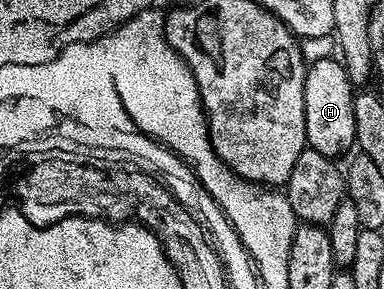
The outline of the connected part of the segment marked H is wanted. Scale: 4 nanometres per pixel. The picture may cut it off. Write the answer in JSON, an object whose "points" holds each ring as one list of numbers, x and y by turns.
{"points":[[338,59,313,61,303,77,303,101,305,102,305,130,307,143,313,150,332,158,355,144,355,95,349,74]]}

